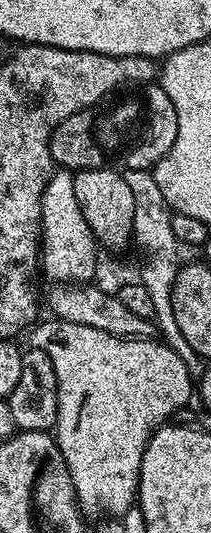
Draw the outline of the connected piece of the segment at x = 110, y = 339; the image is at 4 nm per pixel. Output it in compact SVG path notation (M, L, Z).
M55 317L49 318L49 323L37 322L31 328L31 346L37 351L44 351L50 357L54 365L54 373L58 377L58 417L54 428L54 438L60 447L60 456L68 462L68 472L72 478L72 484L76 490L76 502L85 516L91 517L121 517L126 511L134 506L138 499L138 488L140 486L140 466L142 465L142 453L150 441L152 434L159 427L165 426L168 419L189 406L194 399L194 375L188 372L188 363L167 342L156 343L155 338L126 339L123 335L111 335L102 333L102 329L90 329L90 325L78 325L77 323L65 323Z

